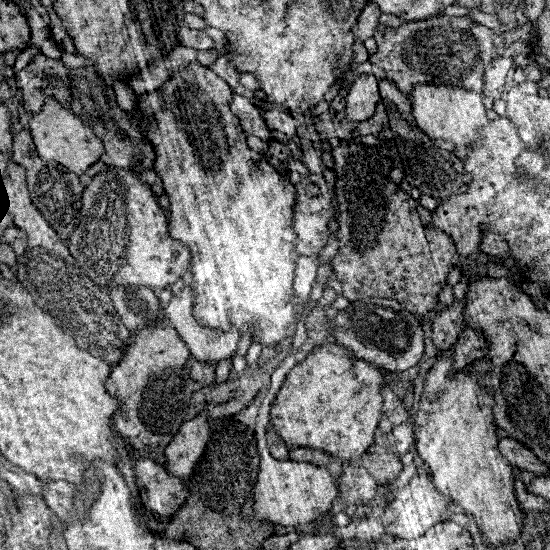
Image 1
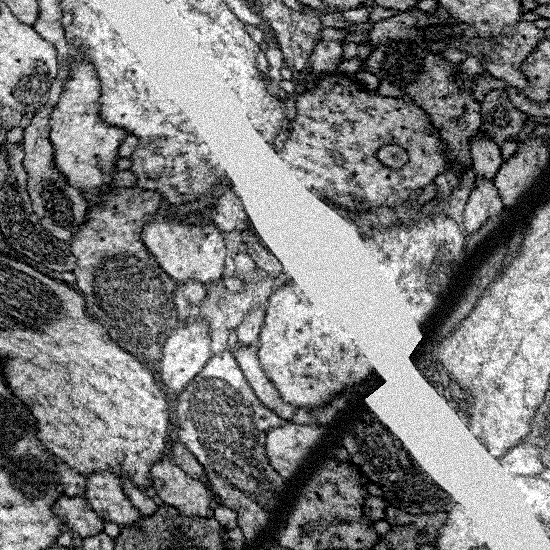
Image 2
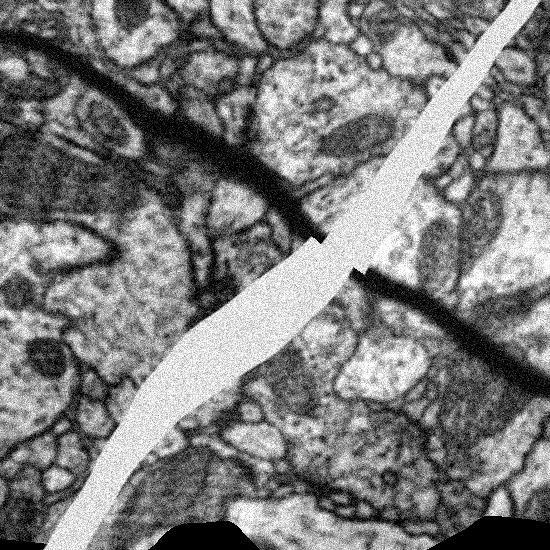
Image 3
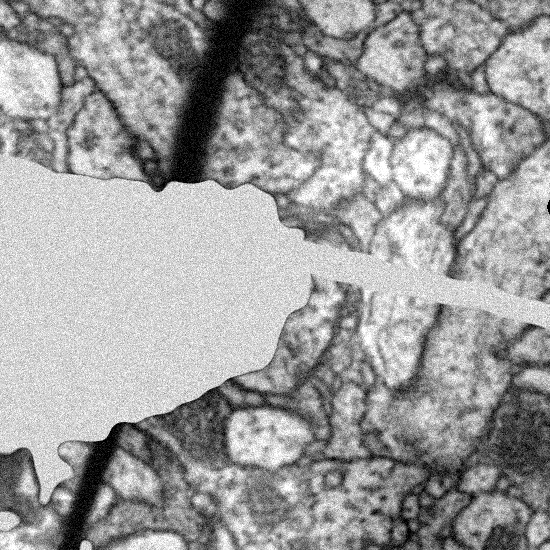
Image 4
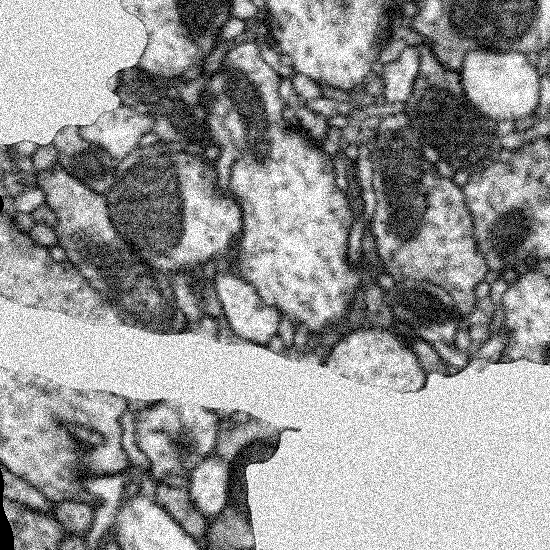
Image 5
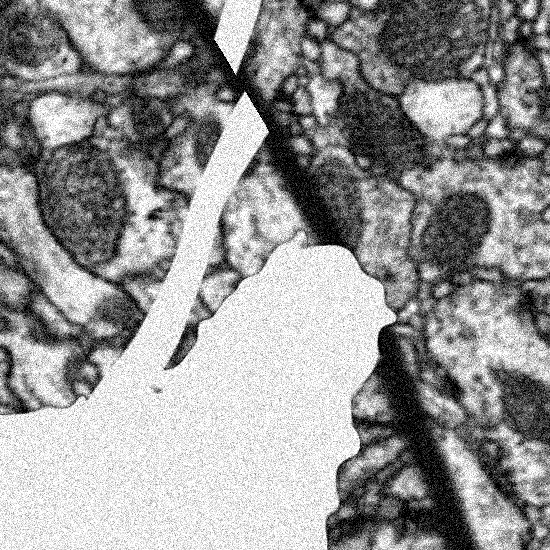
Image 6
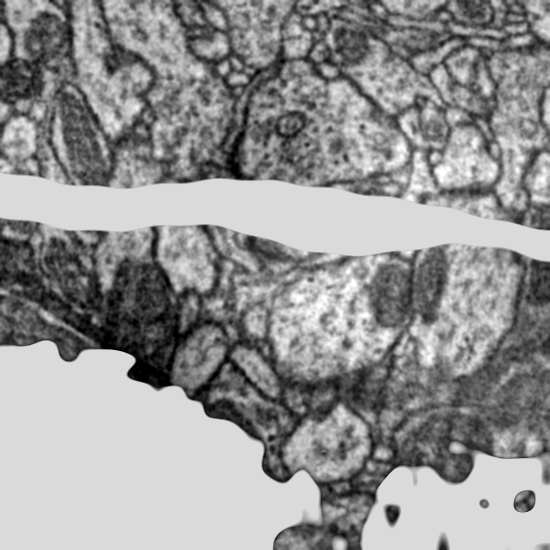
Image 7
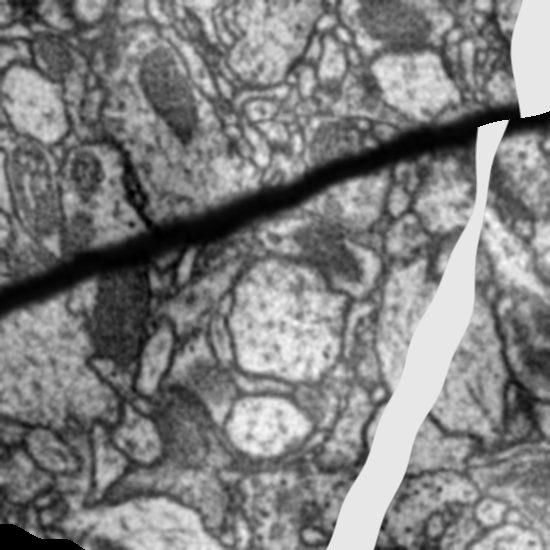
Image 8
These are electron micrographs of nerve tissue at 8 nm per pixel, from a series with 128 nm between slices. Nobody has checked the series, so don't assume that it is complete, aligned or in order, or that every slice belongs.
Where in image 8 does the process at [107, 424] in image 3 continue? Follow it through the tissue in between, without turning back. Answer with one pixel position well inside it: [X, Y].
[21, 480]

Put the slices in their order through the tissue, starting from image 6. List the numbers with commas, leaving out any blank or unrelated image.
6, 5, 1, 8, 4, 2, 7, 3

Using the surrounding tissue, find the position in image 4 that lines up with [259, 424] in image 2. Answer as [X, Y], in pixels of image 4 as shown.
[223, 409]

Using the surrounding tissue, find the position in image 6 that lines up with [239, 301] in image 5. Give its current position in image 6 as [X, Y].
[219, 289]

